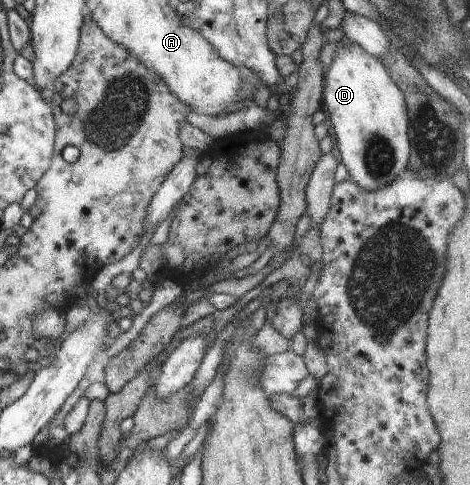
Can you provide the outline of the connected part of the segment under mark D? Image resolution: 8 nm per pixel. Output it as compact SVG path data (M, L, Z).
M343 37L333 63L323 80L322 108L333 123L348 178L363 191L377 191L391 185L408 168L410 141L408 109L403 92L378 57Z

